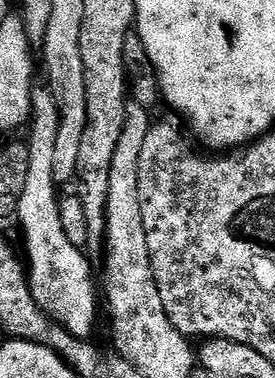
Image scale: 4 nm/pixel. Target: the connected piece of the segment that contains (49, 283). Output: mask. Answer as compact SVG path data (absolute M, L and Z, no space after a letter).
M41 88L32 91L29 129L31 140L26 141L29 150L29 175L25 178L25 190L19 199L17 221L23 227L23 240L27 243L25 264L29 269L31 297L50 319L74 337L90 339L97 320L97 288L93 286L91 262L86 253L69 241L62 229L59 214L59 193L53 170L57 150L57 134L60 133L60 114L56 100Z

